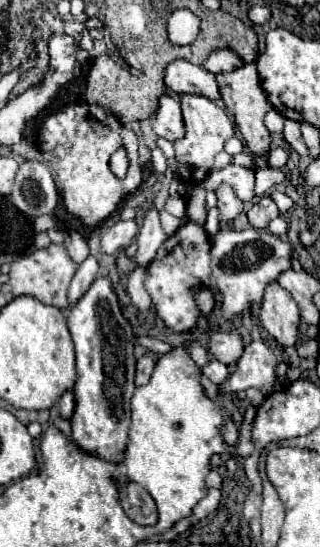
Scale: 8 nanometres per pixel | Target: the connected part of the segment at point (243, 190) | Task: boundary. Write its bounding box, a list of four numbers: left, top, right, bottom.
[205,165,255,201]

